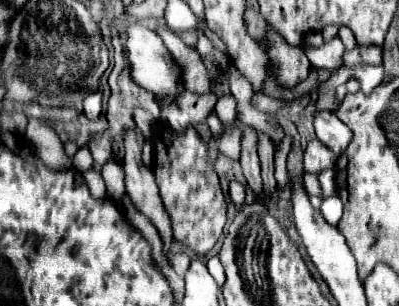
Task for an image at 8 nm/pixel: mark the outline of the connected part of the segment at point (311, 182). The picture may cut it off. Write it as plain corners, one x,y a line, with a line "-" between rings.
303,173
303,185
305,185
305,191
307,191
309,197
315,195
315,197
323,199
323,191
321,191
321,183
319,183
317,175
313,175
313,173

